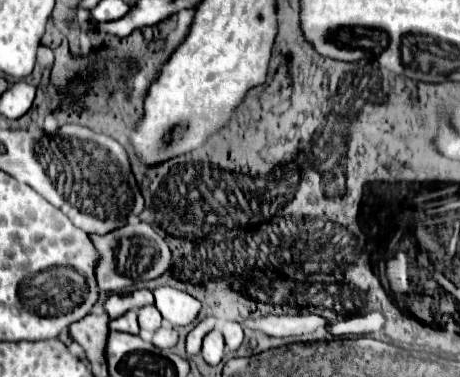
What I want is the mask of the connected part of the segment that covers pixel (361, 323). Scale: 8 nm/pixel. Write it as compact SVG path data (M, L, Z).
M369 311L365 315L355 315L339 323L333 323L329 327L329 333L335 337L361 337L381 331L383 325L385 325L385 315L381 311Z

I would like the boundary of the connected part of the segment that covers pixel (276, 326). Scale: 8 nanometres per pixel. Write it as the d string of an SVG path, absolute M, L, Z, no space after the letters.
M267 315L263 319L249 319L245 325L259 329L271 337L287 337L321 331L327 327L327 323L331 321L319 315Z

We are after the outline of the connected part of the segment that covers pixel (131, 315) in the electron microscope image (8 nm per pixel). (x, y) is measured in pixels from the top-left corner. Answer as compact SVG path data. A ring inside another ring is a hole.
M129 311L125 315L121 315L119 319L113 319L109 323L109 327L113 331L123 331L123 333L139 333L139 325L137 325L137 311Z

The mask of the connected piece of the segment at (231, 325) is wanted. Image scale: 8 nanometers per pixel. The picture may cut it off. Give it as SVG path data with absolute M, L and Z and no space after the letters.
M237 321L223 323L221 331L223 331L223 337L225 337L225 347L229 351L235 351L243 343L243 329L241 329L241 325Z

